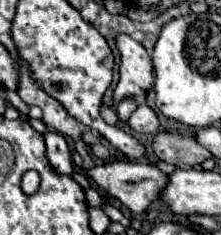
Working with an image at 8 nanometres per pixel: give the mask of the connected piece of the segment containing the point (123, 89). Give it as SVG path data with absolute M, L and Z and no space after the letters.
M127 34L117 36L117 50L121 54L121 68L119 82L113 92L113 102L121 102L125 96L143 100L147 90L153 88L151 56Z

